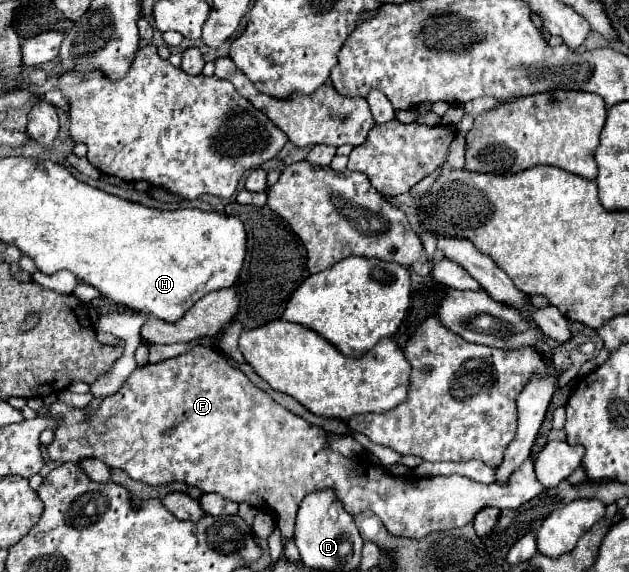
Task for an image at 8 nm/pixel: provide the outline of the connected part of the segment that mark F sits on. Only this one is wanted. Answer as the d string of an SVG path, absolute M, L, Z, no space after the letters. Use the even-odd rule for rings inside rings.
M196 347L190 353L134 369L124 385L112 397L106 397L100 409L86 421L82 419L82 409L66 407L60 401L54 401L50 405L50 413L52 417L64 419L64 423L56 429L54 441L48 445L50 459L60 463L74 463L82 457L96 457L108 467L118 467L132 479L148 485L182 481L198 487L204 493L214 491L236 503L244 501L256 509L270 509L278 517L284 541L294 535L294 521L300 501L318 489L334 489L352 515L364 509L372 509L392 535L408 539L420 539L434 531L464 527L474 521L480 509L486 507L516 509L546 491L534 475L532 459L526 459L524 465L510 477L510 483L502 487L498 483L482 485L460 475L396 479L380 465L330 453L326 451L326 431L280 407L268 393L252 385L242 371L230 367L222 357L222 351L212 347Z

